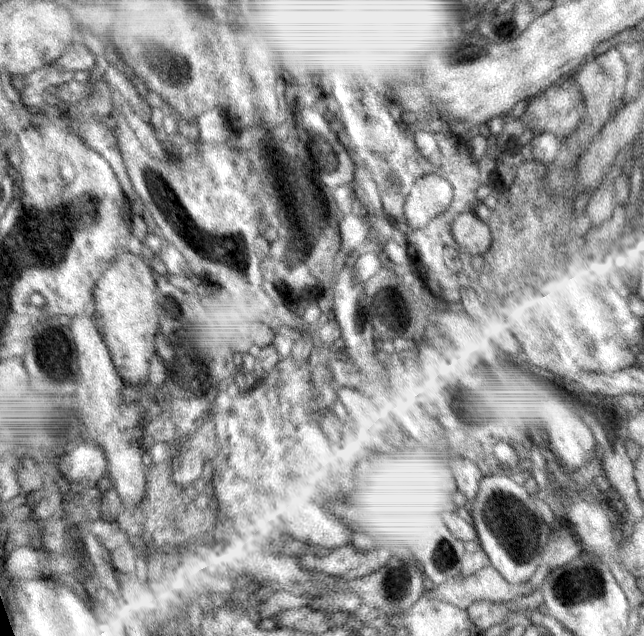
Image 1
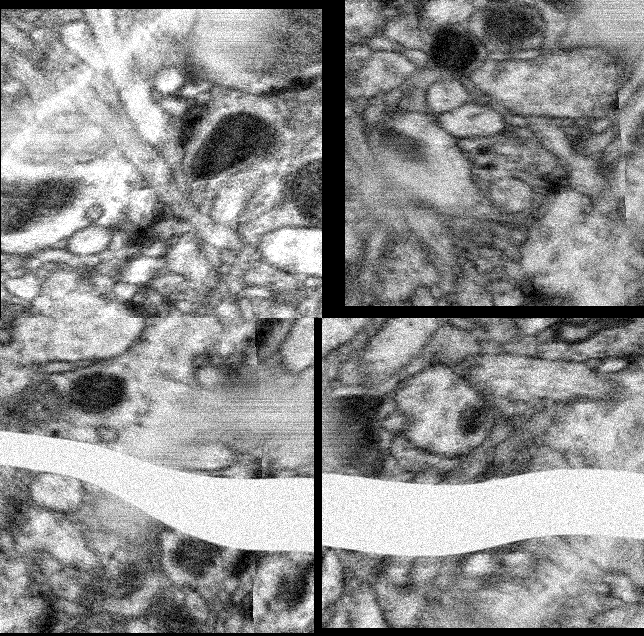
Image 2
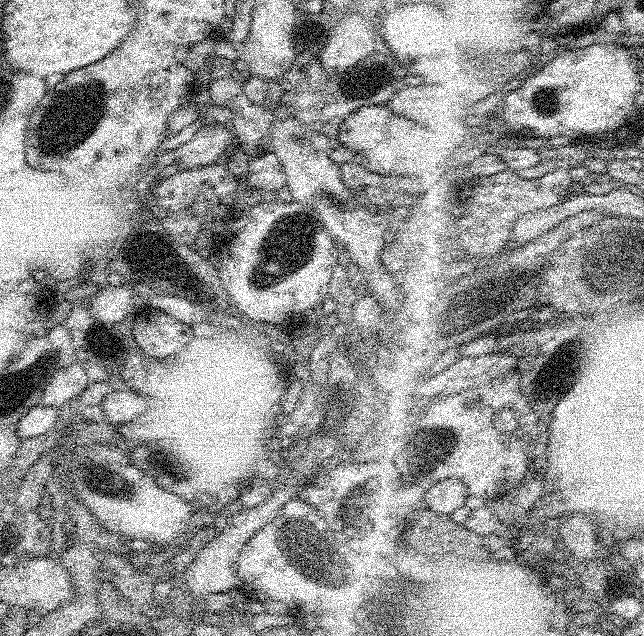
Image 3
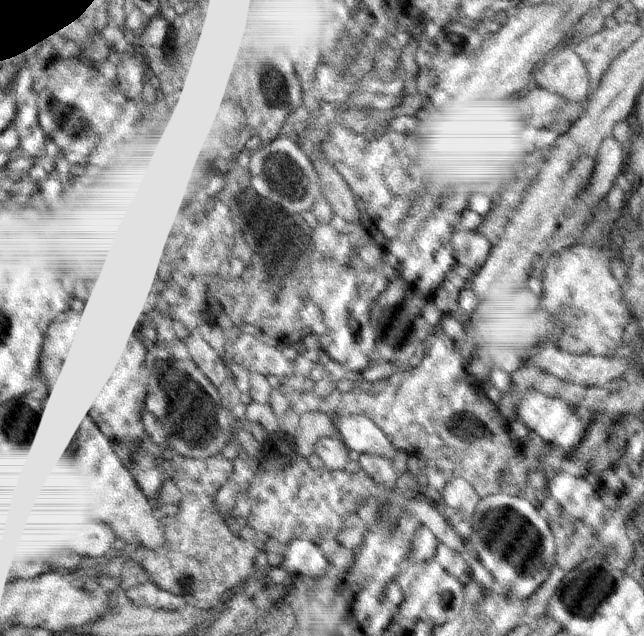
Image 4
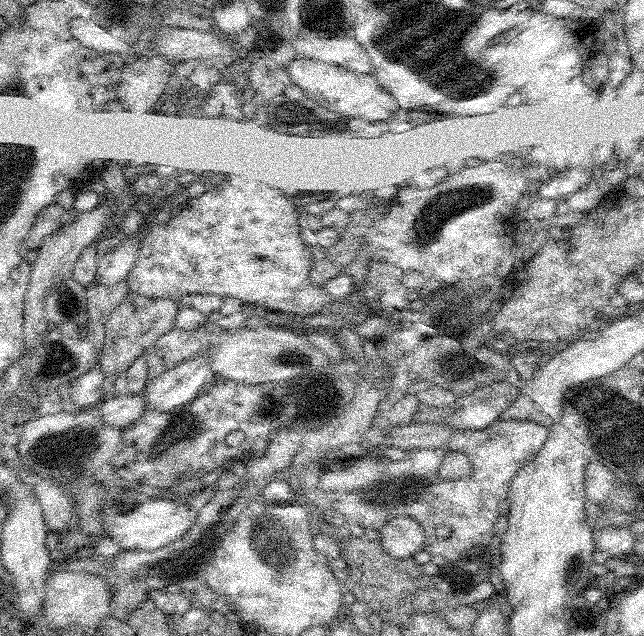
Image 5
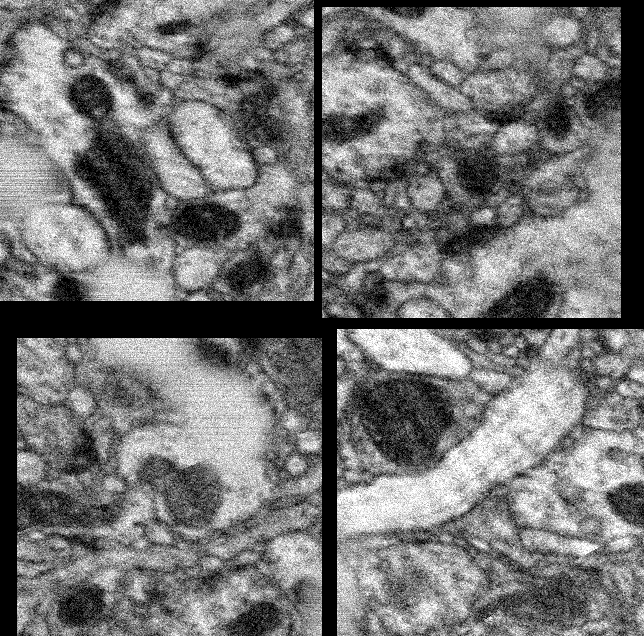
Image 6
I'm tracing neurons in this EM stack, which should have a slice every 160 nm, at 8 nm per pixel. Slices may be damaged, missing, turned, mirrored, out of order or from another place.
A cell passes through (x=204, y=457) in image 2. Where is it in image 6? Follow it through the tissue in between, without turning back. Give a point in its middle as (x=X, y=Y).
(x=356, y=245)

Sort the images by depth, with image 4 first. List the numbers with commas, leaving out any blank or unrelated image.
4, 1, 5, 6, 3, 2

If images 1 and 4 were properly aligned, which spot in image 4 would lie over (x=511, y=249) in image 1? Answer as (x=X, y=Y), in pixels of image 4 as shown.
(x=509, y=243)

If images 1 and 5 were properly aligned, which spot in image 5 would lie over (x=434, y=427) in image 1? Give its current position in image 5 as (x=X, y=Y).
(x=186, y=389)

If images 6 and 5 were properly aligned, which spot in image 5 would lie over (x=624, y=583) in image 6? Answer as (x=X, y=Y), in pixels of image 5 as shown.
(x=413, y=378)

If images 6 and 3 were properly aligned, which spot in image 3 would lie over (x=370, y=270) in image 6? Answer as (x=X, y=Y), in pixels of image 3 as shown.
(x=199, y=118)

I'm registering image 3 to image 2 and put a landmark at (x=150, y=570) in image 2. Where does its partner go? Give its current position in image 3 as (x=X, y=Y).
(x=137, y=228)

